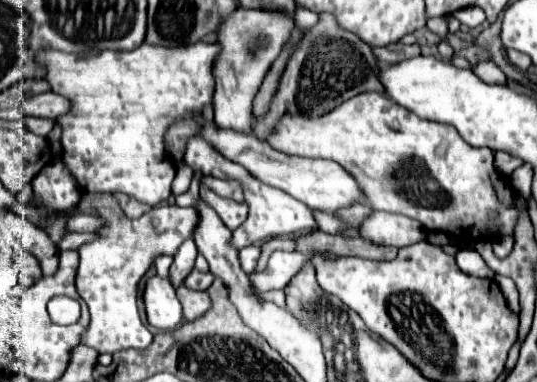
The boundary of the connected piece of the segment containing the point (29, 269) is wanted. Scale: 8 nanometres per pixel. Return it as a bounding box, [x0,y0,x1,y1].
[17,249,41,287]

